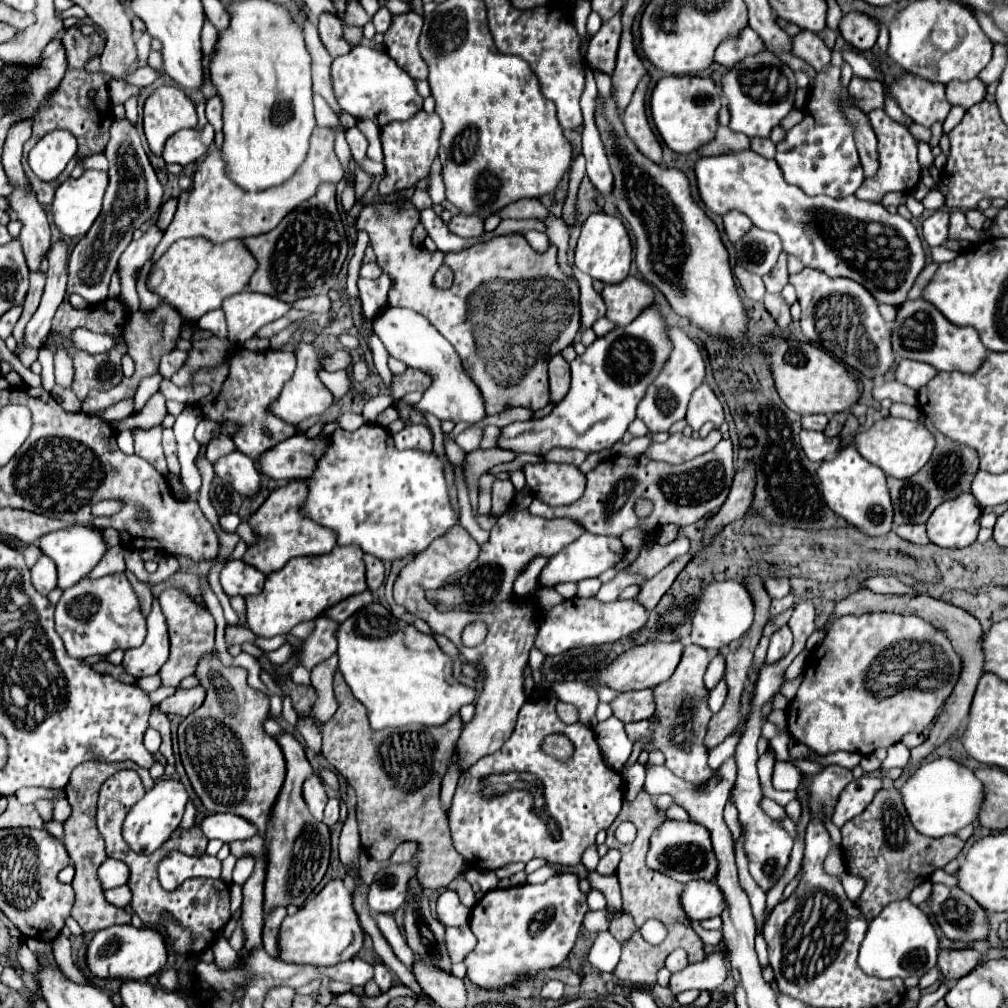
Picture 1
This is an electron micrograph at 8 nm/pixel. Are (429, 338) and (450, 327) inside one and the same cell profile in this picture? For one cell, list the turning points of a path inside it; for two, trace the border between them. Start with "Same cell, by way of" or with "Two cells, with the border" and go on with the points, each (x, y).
Two cells, with the border (388, 306), (412, 309), (426, 317), (428, 322), (455, 347), (459, 357), (462, 359), (463, 365), (466, 367), (467, 373), (472, 378)

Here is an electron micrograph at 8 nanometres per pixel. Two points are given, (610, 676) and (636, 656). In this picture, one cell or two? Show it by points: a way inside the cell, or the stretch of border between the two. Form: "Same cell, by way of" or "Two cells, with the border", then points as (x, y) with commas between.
Same cell, by way of (629, 658)

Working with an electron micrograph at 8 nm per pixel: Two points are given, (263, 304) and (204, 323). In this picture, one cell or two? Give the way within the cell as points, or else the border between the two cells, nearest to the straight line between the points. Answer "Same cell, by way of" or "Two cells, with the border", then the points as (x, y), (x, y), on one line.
Two cells, with the border (221, 308), (223, 310), (223, 313), (225, 314), (228, 329), (228, 337)

